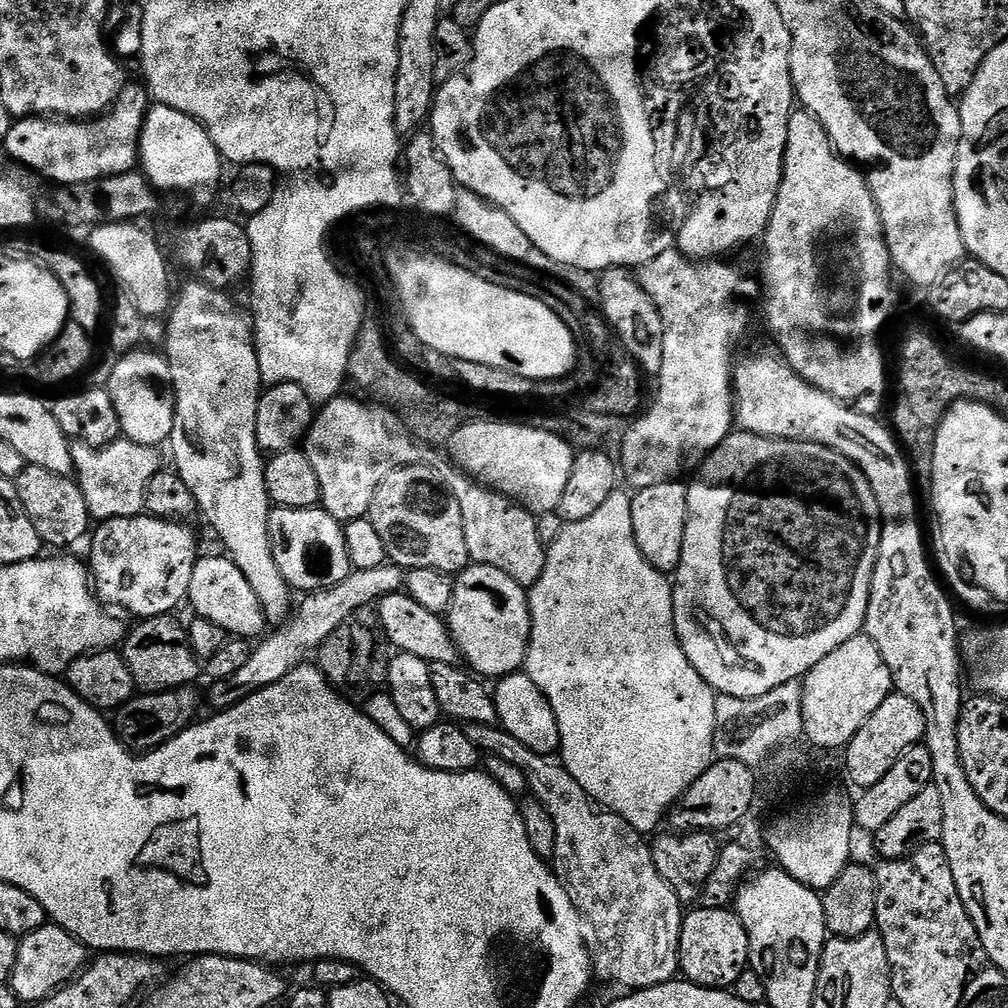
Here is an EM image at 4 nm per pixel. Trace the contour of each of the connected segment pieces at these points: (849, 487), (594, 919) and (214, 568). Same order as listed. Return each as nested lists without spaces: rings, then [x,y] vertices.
[[[736,430],[708,453],[699,465],[699,472],[700,477],[687,485],[688,521],[680,567],[674,573],[672,584],[676,637],[690,666],[702,674],[713,692],[734,698],[758,698],[762,694],[770,694],[770,690],[774,690],[774,686],[782,686],[782,682],[799,681],[811,668],[818,666],[822,658],[834,654],[838,646],[863,633],[870,602],[870,582],[880,545],[880,507],[874,498],[874,490],[870,490],[870,482],[866,482],[862,470],[858,470],[854,462],[814,442],[767,440],[764,436],[755,436],[753,432]]]
[[[466,724],[463,725],[463,729],[466,738],[470,738],[471,744],[485,757],[493,756],[502,762],[510,762],[510,766],[518,766],[523,783],[525,780],[532,791],[529,793],[544,807],[546,814],[550,814],[550,822],[554,822],[556,843],[554,854],[550,857],[551,867],[571,894],[576,909],[586,921],[591,935],[593,932],[608,947],[608,952],[602,953],[595,961],[595,971],[599,975],[601,972],[602,975],[617,980],[624,990],[658,986],[673,979],[680,972],[680,927],[685,913],[674,890],[670,890],[670,886],[662,882],[662,874],[658,874],[654,866],[652,850],[645,837],[615,812],[594,806],[586,790],[582,790],[582,786],[578,786],[574,778],[570,778],[563,763],[538,755],[534,750],[522,746],[522,742],[514,738],[514,734],[497,730],[495,727],[486,724]]]
[[[201,555],[194,566],[194,574],[190,574],[190,590],[187,603],[192,604],[195,615],[202,620],[214,622],[222,631],[232,638],[259,637],[266,625],[264,608],[258,602],[254,590],[250,590],[250,582],[238,570],[234,561],[227,555],[204,556]]]

